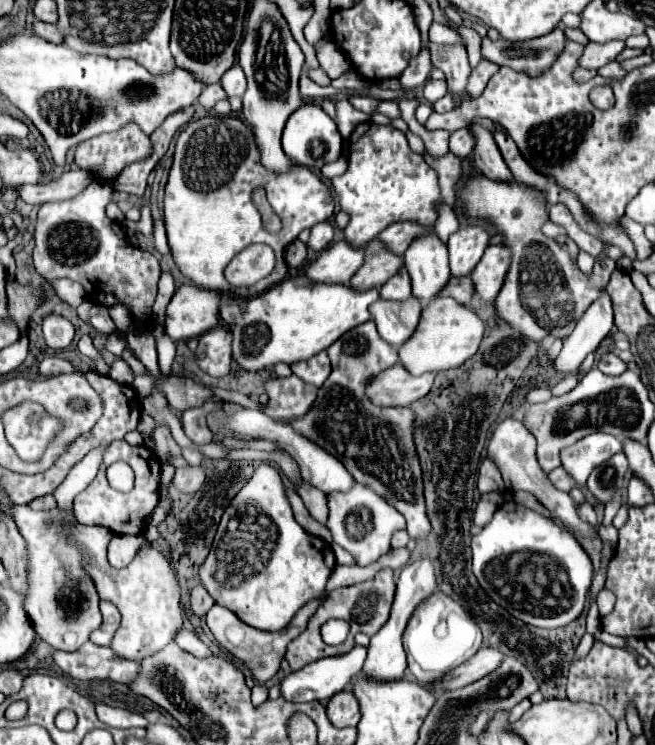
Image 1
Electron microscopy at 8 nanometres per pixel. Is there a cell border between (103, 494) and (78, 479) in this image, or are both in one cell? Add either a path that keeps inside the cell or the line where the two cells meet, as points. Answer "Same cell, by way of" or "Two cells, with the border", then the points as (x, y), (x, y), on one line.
Two cells, with the border (77, 493), (85, 490), (95, 479), (106, 447)

